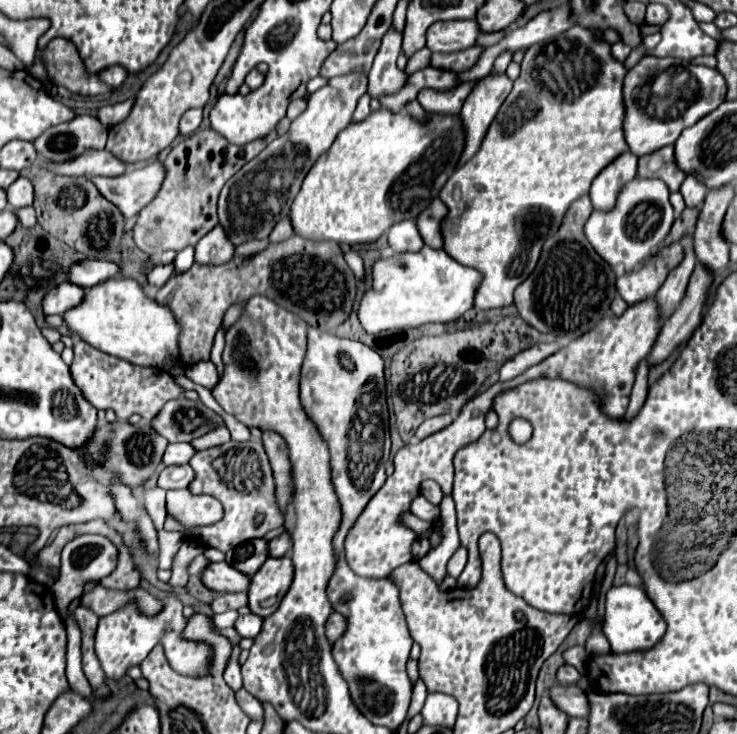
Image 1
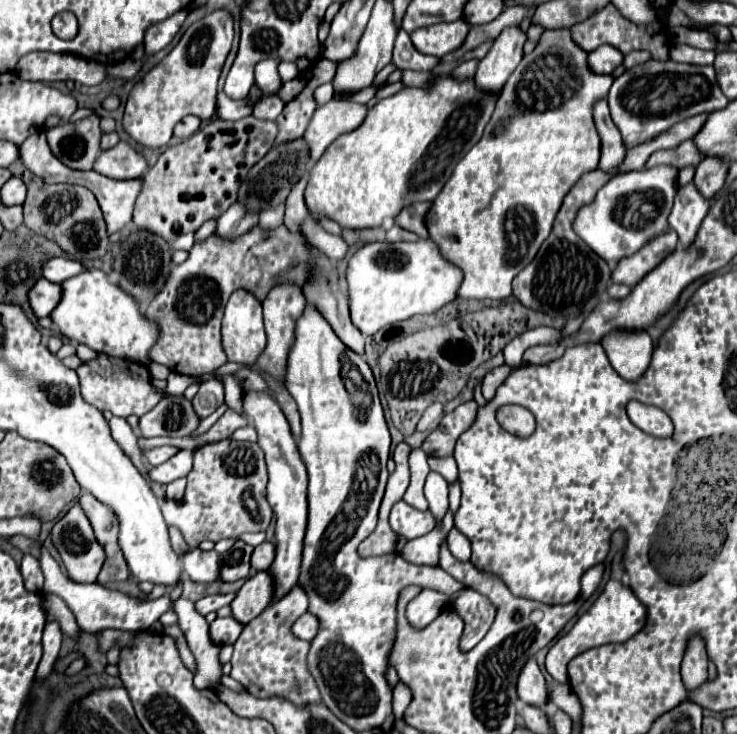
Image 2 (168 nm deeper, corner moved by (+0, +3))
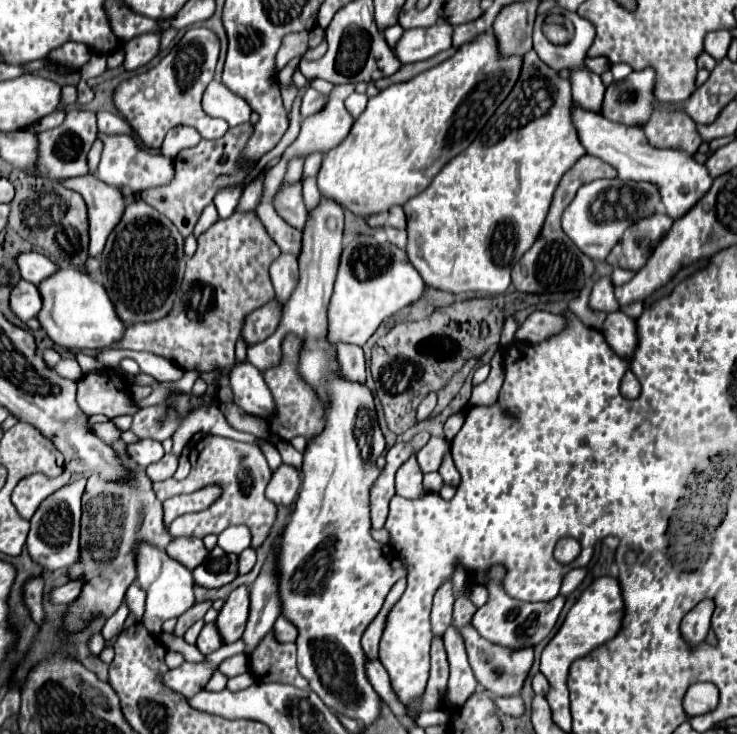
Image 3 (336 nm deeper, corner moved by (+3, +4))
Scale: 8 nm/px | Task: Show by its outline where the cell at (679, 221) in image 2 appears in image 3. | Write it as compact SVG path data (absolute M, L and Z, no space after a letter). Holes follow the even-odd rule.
M574 104L574 108L572 108L572 116L574 116L574 126L578 130L580 142L586 148L586 152L612 164L618 170L620 180L636 180L636 182L646 180L646 182L656 182L660 186L666 214L672 220L682 218L710 190L712 178L708 176L706 166L694 162L690 154L686 154L682 150L652 148L644 136L644 130L626 126L626 124L618 124L618 122L610 122L596 112L580 108L578 104Z

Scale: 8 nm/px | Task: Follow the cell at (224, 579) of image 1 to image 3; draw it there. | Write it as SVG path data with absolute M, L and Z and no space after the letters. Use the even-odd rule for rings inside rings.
M176 538L166 546L166 552L188 570L200 566L204 562L204 556L208 556L208 550L200 538Z

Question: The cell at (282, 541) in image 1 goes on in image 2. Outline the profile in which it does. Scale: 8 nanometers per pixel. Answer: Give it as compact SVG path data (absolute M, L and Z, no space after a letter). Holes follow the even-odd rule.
M261 543L253 549L253 555L251 555L251 567L255 571L265 571L269 569L271 561L275 557L275 545L273 543Z

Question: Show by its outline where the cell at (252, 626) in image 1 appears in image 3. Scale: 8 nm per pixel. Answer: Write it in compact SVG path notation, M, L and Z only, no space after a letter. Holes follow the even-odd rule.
M206 624L206 626L202 628L196 646L198 646L198 650L200 650L204 656L216 652L216 650L222 646L222 636L220 636L216 624Z

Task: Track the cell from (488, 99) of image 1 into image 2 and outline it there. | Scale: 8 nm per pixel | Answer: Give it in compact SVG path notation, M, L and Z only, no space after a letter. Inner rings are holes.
M519 25L505 27L495 39L489 53L479 61L475 83L487 91L501 91L507 83L507 77L523 59L523 45L527 33Z

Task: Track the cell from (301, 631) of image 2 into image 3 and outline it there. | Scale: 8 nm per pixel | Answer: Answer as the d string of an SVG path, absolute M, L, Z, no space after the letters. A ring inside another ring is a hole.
M280 616L274 624L274 634L276 634L276 640L280 642L294 642L298 632L296 632L296 626L290 622L290 620L284 620L284 616Z

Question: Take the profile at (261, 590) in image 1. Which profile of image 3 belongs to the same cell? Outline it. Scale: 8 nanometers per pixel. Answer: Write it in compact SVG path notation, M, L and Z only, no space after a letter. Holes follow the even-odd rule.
M242 584L228 596L216 620L216 626L224 642L234 642L242 636L246 620L248 620L248 606L250 606L248 586Z

